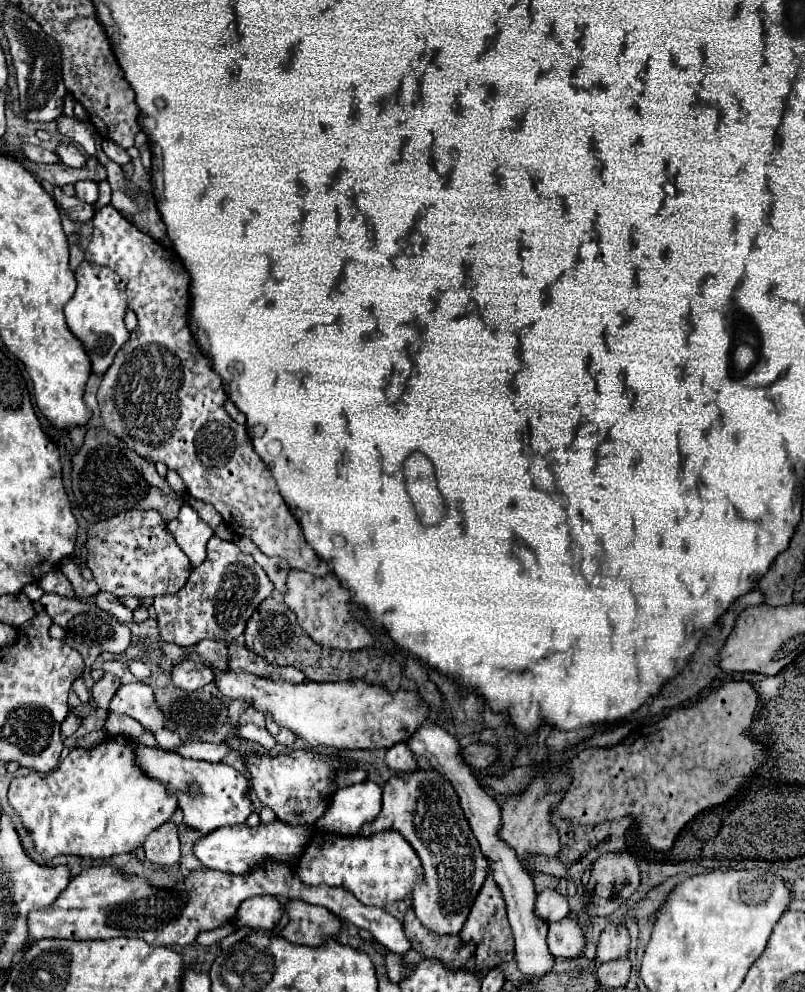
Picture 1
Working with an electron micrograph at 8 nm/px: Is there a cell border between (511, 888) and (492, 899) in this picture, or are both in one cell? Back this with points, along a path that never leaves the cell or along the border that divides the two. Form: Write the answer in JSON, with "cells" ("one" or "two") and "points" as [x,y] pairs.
{"cells":"two","points":[[490,872],[506,903],[507,921],[510,923],[515,940],[515,959]]}

